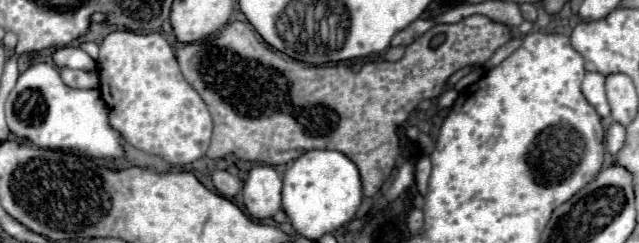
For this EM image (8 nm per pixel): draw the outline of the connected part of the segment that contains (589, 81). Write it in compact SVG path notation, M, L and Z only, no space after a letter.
M586 73L582 81L582 93L588 99L588 103L602 115L610 115L610 105L606 101L606 91L604 91L604 75L600 73Z

